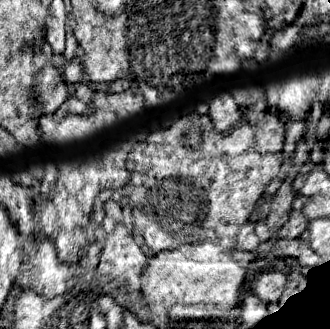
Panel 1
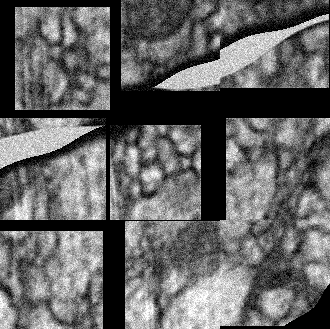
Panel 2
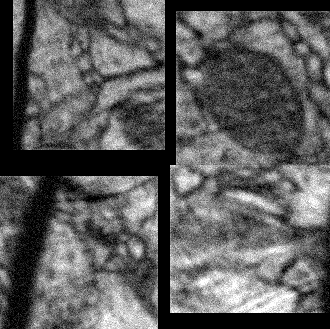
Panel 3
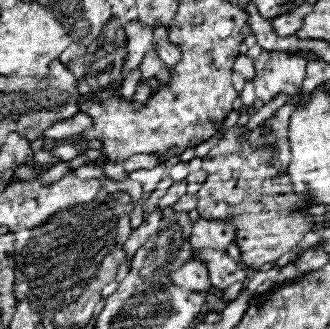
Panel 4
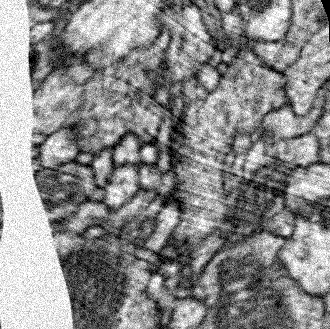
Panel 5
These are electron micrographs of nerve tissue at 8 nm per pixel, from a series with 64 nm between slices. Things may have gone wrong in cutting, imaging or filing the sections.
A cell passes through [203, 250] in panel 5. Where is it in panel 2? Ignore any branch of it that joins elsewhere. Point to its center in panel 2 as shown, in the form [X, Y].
[56, 82]

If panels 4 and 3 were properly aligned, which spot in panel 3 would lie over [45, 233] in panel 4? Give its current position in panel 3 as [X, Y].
[234, 125]

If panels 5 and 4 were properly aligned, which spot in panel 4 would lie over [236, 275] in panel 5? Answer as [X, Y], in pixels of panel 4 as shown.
[40, 102]

